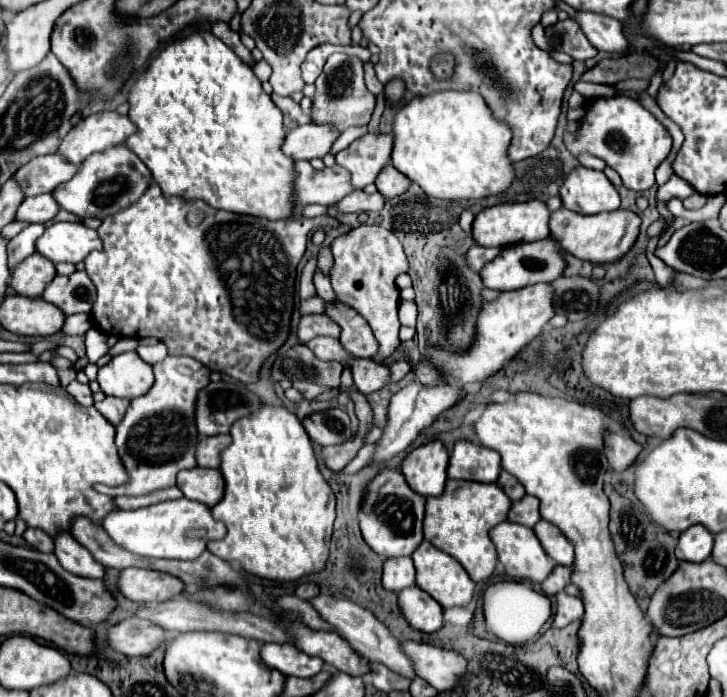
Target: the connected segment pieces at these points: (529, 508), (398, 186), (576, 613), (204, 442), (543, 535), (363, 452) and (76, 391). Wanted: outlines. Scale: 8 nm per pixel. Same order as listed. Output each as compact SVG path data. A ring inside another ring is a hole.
M525 495L519 501L511 503L511 511L507 515L507 521L519 523L525 527L533 527L541 519L539 515L539 499L533 495Z
M387 165L387 167L379 173L375 185L377 185L379 193L381 193L385 199L391 199L391 197L403 195L403 193L411 187L411 181L409 181L405 175L401 175L401 171L397 171L393 165Z
M559 591L555 595L555 599L557 599L557 611L553 615L555 627L565 627L571 621L583 617L583 603L579 597L573 597L573 595L567 595L565 591Z
M229 435L217 437L201 437L197 443L197 465L199 467L219 467L221 465L221 451L229 445Z
M543 521L537 523L537 527L533 527L537 539L541 541L541 547L545 549L545 553L559 565L567 565L571 567L573 565L573 559L575 559L575 553L573 553L573 545L565 539L565 535L549 521Z
M370 444L362 447L358 451L356 457L344 468L343 471L348 472L350 469L352 473L357 473L357 471L362 469L371 461L374 452L375 452L375 444Z
M71 381L71 383L65 387L65 391L67 391L79 405L83 405L83 407L93 405L93 395L91 395L89 385L83 385L83 383L79 383L79 381Z

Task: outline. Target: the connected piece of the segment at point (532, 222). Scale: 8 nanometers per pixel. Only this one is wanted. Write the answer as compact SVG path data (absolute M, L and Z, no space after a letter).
M537 199L485 207L473 221L473 239L483 247L507 247L513 243L529 243L545 237L549 237L549 209L543 201Z

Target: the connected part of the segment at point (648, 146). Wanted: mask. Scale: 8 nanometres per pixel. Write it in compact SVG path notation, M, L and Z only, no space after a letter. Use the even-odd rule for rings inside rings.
M603 97L593 103L585 103L587 115L579 123L579 137L573 139L565 133L565 145L573 155L591 153L601 157L607 167L615 169L625 187L633 191L645 191L655 185L655 169L671 151L669 131L637 101L627 97Z

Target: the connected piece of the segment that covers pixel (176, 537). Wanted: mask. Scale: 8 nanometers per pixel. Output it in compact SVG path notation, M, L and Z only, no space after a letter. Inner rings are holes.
M185 497L149 505L137 511L113 511L103 519L103 529L123 549L135 555L161 559L197 559L205 551L207 541L205 537L189 537L187 531L191 529L207 529L213 535L217 531L217 539L225 537L225 525L221 521L215 523L211 519L211 509L203 503L189 501Z

